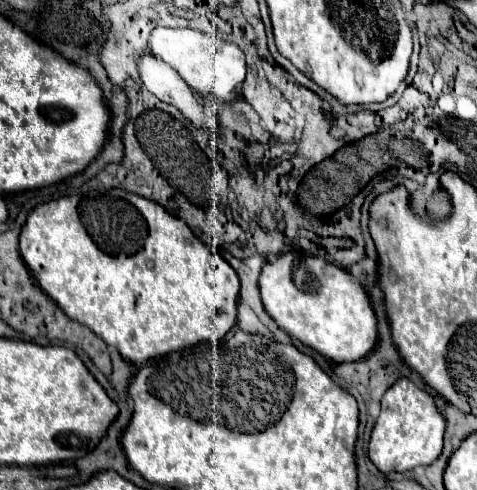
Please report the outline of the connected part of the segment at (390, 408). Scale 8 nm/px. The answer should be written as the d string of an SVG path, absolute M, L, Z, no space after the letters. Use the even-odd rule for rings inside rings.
M400 378L384 396L382 396L382 412L376 418L376 424L370 434L368 456L372 464L388 474L388 472L408 472L416 466L432 464L442 452L446 420L438 412L434 400L420 388L416 388L408 378Z

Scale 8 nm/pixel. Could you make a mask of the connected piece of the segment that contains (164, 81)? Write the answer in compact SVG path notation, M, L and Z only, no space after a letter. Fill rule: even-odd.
M142 54L138 56L138 74L150 94L166 104L176 106L196 128L210 128L212 132L218 130L216 112L206 114L192 88L168 64L152 54Z

